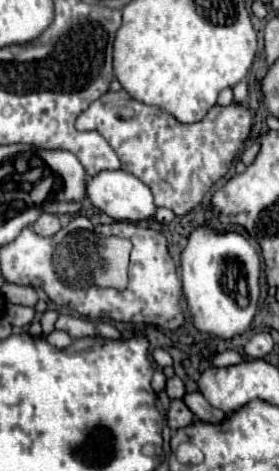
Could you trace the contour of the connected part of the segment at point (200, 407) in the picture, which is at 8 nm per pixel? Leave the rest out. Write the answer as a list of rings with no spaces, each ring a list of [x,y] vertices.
[[[186,392],[182,400],[184,400],[184,404],[192,410],[192,414],[194,414],[196,418],[204,420],[204,422],[214,422],[214,424],[216,424],[216,422],[220,422],[220,420],[226,416],[222,410],[212,408],[200,392]]]

